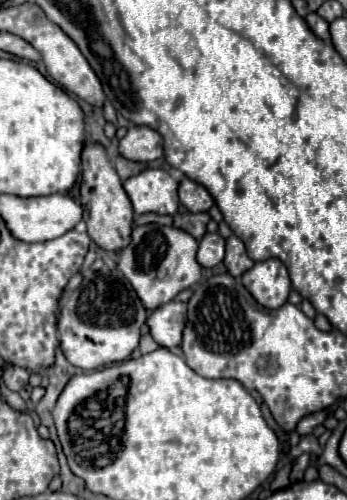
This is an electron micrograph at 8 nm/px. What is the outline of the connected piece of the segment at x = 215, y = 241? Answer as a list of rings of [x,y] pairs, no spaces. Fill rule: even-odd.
[[[204,234],[198,248],[198,262],[204,268],[212,268],[224,260],[224,238],[220,234]]]

